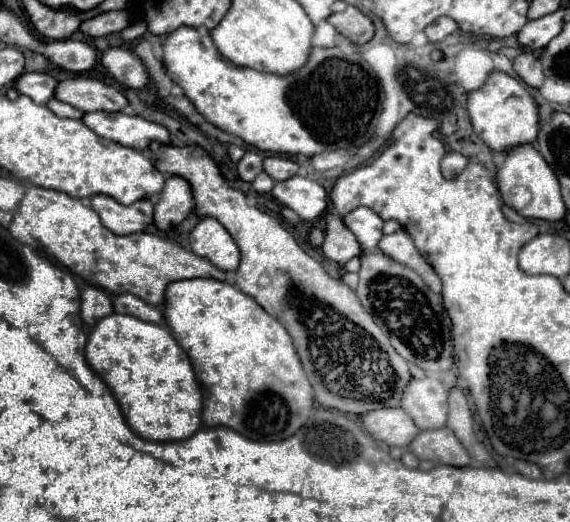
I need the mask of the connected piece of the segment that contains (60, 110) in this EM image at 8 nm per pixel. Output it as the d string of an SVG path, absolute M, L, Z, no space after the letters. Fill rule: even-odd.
M51 99L47 101L47 107L57 115L57 117L71 117L71 119L81 119L83 117L83 111L63 103L63 101L57 101L57 99Z

